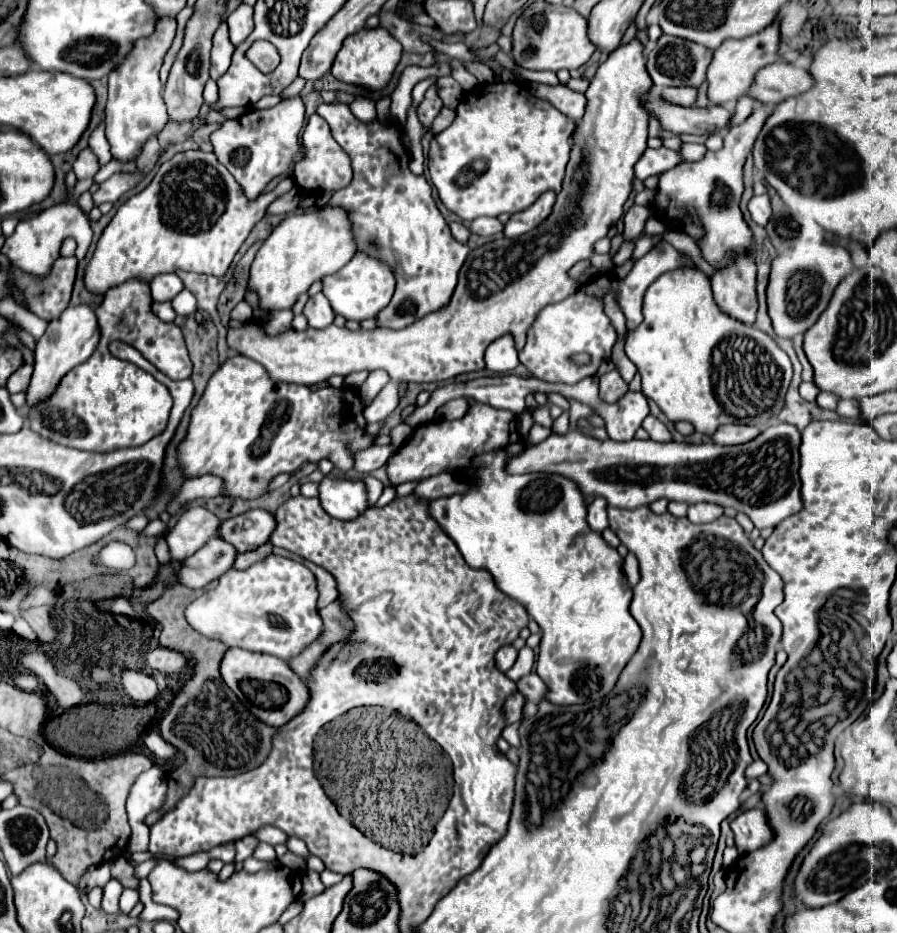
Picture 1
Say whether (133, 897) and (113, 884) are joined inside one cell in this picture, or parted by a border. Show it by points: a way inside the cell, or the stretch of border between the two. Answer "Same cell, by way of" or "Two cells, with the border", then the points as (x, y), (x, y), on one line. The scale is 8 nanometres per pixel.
Two cells, with the border (120, 913), (119, 902), (121, 899), (121, 894), (123, 894), (123, 892), (126, 889)

